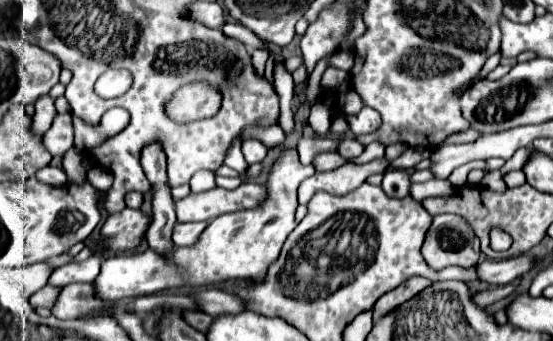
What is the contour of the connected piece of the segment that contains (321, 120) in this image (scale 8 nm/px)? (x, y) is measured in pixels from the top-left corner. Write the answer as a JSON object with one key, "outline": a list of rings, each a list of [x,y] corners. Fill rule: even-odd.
{"outline":[[[321,104],[313,106],[307,122],[313,126],[313,130],[315,130],[319,136],[327,134],[327,132],[329,132],[329,126],[331,126],[331,118],[329,118],[327,106],[321,106]]]}

